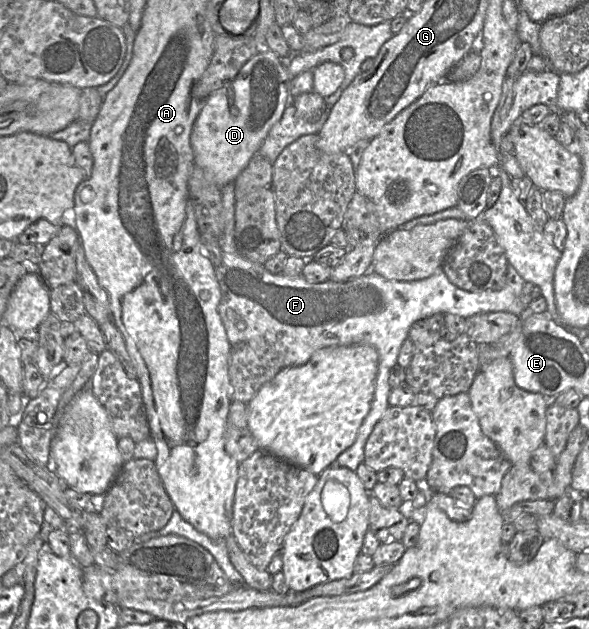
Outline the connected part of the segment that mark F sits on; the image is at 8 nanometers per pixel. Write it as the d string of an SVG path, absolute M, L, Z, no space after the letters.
M234 182L221 189L223 233L218 238L222 262L215 269L220 285L221 300L218 312L232 346L250 340L264 340L284 355L285 368L301 365L320 349L334 346L369 344L379 354L379 370L371 408L364 418L354 443L342 452L334 465L356 471L364 462L365 444L375 424L390 406L388 383L390 371L397 364L403 342L411 325L435 313L453 313L463 318L485 312L509 312L520 316L526 309L520 297L526 281L508 263L507 281L498 291L470 292L452 284L442 268L422 280L388 280L374 272L345 282L328 280L310 283L302 275L289 277L272 274L263 264L252 262L237 250L234 240L235 194Z

